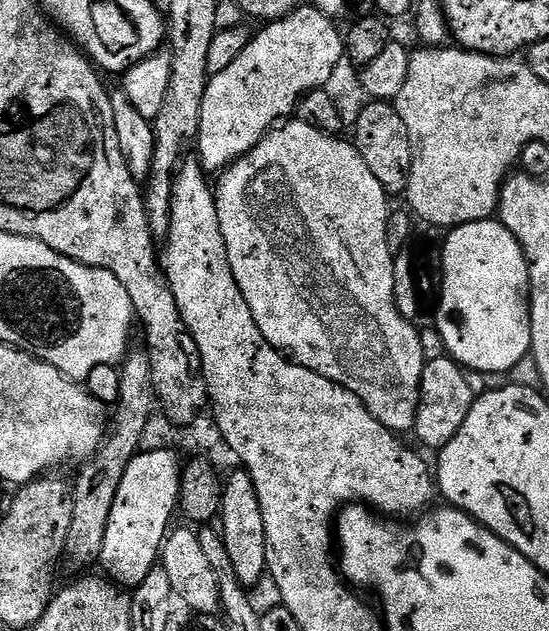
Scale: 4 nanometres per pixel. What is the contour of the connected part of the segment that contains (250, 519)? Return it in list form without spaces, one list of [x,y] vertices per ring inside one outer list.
[[[236,470],[224,481],[221,489],[221,510],[219,531],[231,554],[235,574],[239,582],[248,590],[255,589],[257,583],[267,576],[267,529],[263,527],[263,510],[259,510],[259,494],[255,492],[255,482],[251,482],[248,472]]]

